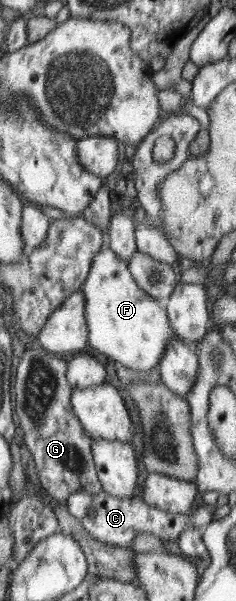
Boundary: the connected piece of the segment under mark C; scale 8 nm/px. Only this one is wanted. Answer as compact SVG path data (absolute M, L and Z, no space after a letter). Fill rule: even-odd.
M100 490L98 494L88 494L80 492L71 494L67 498L68 511L74 518L77 518L82 526L100 541L112 543L114 546L126 548L132 546L133 539L139 532L149 532L163 539L166 544L176 547L176 542L180 538L180 532L186 527L196 527L201 531L212 523L213 514L206 506L199 506L196 510L190 510L186 514L176 514L146 504L141 497L118 498L110 493ZM90 508L94 514L90 516Z

